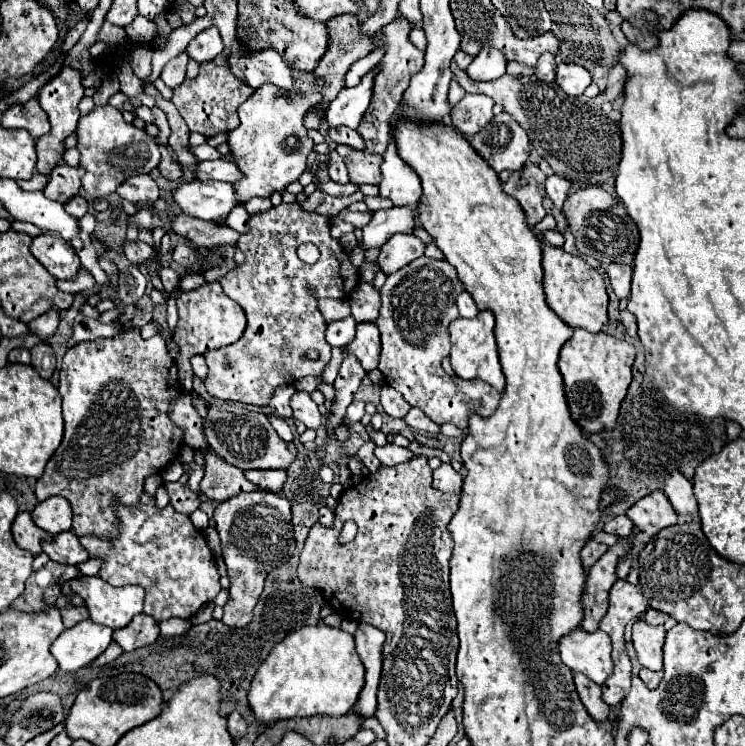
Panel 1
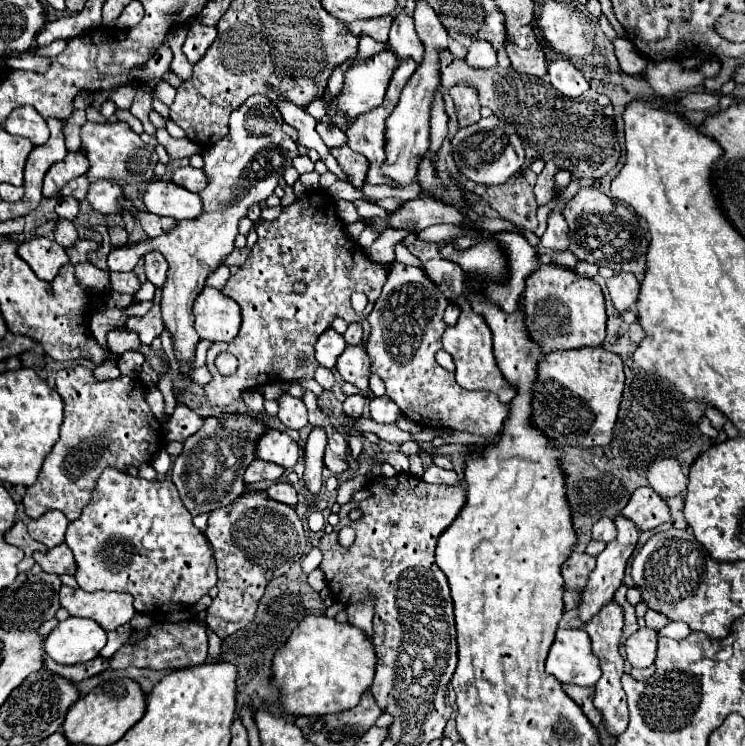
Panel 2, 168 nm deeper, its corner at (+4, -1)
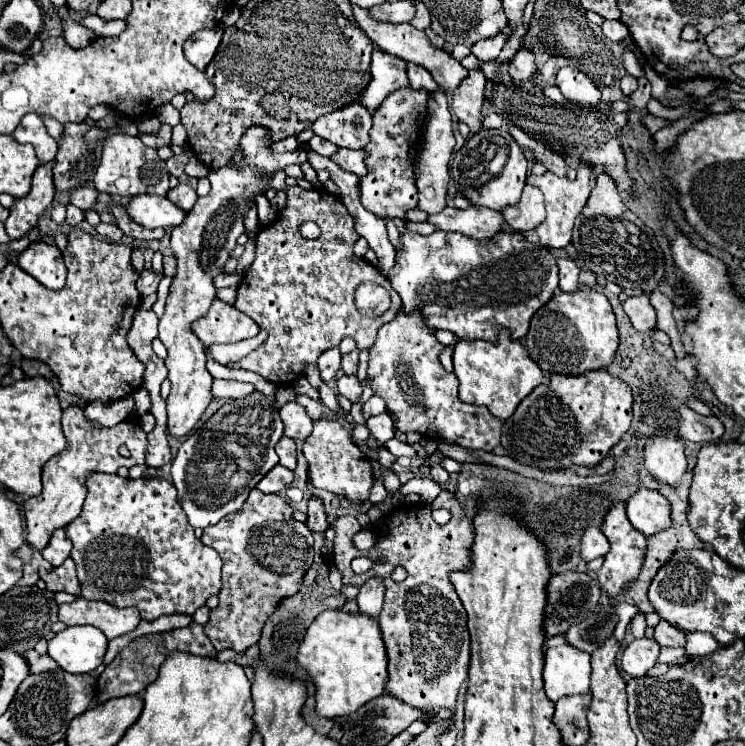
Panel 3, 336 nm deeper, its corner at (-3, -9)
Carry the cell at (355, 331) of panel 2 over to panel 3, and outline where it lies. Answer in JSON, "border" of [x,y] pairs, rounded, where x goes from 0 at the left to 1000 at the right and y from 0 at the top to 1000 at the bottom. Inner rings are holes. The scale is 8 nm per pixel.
{"border":[[[478,466],[470,475],[459,477],[459,499],[462,501],[478,501],[478,496],[481,496],[481,475],[483,475],[483,469]]]}

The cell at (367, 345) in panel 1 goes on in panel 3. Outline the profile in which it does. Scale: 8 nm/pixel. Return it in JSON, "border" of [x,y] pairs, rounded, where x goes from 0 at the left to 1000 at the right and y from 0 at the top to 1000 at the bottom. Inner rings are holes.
{"border":[[[462,501],[462,504],[454,509],[454,523],[456,523],[456,528],[464,531],[467,536],[481,539],[481,536],[486,534],[489,517],[483,515],[483,509],[481,509],[478,501],[472,501],[472,504],[464,504],[464,501]]]}

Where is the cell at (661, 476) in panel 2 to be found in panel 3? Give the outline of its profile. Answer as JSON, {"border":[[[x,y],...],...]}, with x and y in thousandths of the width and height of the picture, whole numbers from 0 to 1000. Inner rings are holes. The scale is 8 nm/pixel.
{"border":[[[889,582],[872,587],[875,592],[867,595],[864,603],[864,625],[867,630],[889,649],[897,649],[902,654],[913,651],[921,638],[921,611],[915,590],[905,582]]]}

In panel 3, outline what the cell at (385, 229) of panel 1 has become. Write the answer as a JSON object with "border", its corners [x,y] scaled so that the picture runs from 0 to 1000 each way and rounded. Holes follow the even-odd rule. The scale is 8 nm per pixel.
{"border":[[[599,276],[591,287],[574,290],[574,298],[583,300],[588,308],[617,311],[636,322],[652,322],[674,308],[677,292],[671,284],[663,284],[658,279],[631,276],[626,282],[615,282]]]}

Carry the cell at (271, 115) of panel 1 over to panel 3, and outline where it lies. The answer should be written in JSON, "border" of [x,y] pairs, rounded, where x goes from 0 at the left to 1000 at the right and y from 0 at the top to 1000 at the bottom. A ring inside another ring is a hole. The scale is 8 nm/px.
{"border":[[[336,169],[322,190],[325,214],[309,217],[293,228],[282,228],[282,257],[274,265],[266,265],[260,279],[250,290],[250,300],[231,308],[228,330],[234,335],[239,359],[236,370],[226,394],[223,418],[215,426],[215,456],[226,469],[223,493],[226,509],[231,512],[231,525],[223,534],[226,542],[226,576],[231,584],[252,582],[260,568],[274,555],[277,544],[285,536],[282,517],[285,504],[277,496],[277,472],[274,461],[258,445],[258,432],[279,418],[282,408],[290,399],[287,373],[298,367],[301,354],[309,349],[309,338],[317,332],[317,322],[322,314],[330,311],[328,292],[330,284],[338,279],[344,263],[357,260],[362,252],[362,241],[373,228],[381,228],[387,220],[405,220],[411,217],[408,201],[395,204],[368,204],[365,201],[365,180],[357,169]]]}

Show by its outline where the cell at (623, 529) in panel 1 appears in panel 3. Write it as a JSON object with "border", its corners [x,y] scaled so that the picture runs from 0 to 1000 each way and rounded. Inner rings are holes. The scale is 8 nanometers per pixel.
{"border":[[[789,708],[787,716],[781,718],[781,748],[787,748],[787,753],[811,745],[819,737],[819,727],[813,727],[813,718],[805,708]]]}

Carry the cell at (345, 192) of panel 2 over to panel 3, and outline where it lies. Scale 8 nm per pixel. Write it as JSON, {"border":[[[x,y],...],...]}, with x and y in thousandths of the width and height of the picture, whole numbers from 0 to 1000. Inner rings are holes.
{"border":[[[523,292],[538,312],[538,327],[532,338],[532,354],[523,362],[526,386],[537,394],[540,410],[545,418],[550,413],[564,413],[572,424],[577,440],[585,442],[604,442],[620,456],[655,456],[666,458],[666,448],[671,440],[685,440],[687,453],[703,453],[709,445],[711,426],[717,418],[730,410],[744,391],[749,391],[749,357],[746,346],[728,332],[725,327],[714,327],[703,314],[674,308],[658,322],[636,322],[620,316],[615,311],[593,311],[585,308],[583,314],[561,314],[545,307],[545,296]]]}

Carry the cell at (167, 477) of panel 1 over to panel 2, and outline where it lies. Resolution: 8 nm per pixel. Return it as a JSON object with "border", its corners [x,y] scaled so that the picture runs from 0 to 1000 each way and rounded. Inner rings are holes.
{"border":[[[219,601],[213,603],[213,606],[209,609],[209,613],[201,622],[212,635],[220,637],[228,630],[230,621],[231,618],[228,610]]]}

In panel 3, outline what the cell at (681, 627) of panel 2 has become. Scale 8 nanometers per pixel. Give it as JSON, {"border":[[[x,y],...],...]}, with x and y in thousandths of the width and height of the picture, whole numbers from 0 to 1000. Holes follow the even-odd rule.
{"border":[[[926,847],[921,853],[921,877],[923,879],[948,879],[948,877],[956,877],[958,871],[964,871],[966,863],[953,853],[953,850],[945,850],[945,847]]]}

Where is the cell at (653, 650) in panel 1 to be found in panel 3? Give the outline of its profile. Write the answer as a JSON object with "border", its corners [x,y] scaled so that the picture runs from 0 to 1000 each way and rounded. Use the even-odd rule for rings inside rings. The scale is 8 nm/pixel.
{"border":[[[859,855],[851,858],[840,866],[838,877],[835,877],[835,895],[851,906],[859,909],[864,906],[875,893],[881,893],[883,887],[883,877],[886,877],[886,863],[878,855]]]}

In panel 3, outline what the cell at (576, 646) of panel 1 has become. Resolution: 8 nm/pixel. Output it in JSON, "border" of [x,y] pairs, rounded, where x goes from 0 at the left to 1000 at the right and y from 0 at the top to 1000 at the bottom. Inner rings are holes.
{"border":[[[768,863],[733,871],[730,893],[730,925],[733,933],[746,941],[760,930],[792,928],[792,877],[770,869]]]}

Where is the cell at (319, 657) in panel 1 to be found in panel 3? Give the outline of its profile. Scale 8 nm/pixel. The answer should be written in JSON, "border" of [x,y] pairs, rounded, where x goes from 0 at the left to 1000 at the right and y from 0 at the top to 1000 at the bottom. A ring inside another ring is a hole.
{"border":[[[438,818],[421,828],[400,871],[400,895],[411,898],[424,920],[424,957],[454,962],[475,957],[486,944],[507,936],[518,917],[518,869],[507,834],[486,823]]]}

